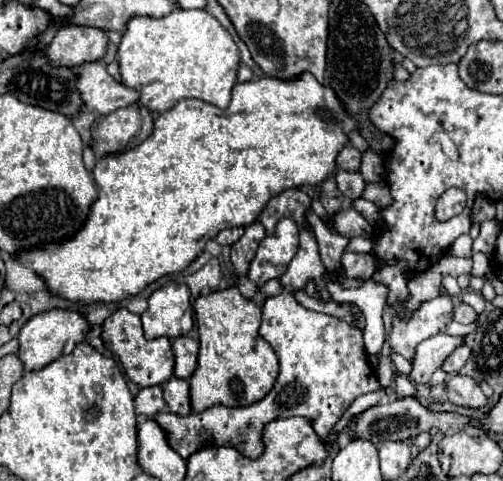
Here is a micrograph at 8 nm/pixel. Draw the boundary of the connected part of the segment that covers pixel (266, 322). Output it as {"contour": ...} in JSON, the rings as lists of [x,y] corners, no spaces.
{"contour":[[[286,189],[284,193],[272,197],[266,209],[260,215],[260,223],[266,233],[274,233],[276,223],[284,217],[290,217],[300,229],[300,249],[296,257],[290,261],[286,273],[278,279],[282,285],[282,293],[268,297],[262,305],[262,325],[260,335],[272,345],[274,353],[280,361],[280,375],[272,391],[262,399],[246,407],[224,407],[214,405],[202,413],[192,413],[188,417],[176,413],[158,413],[156,421],[168,433],[168,443],[174,451],[178,451],[184,459],[188,459],[200,447],[214,443],[216,447],[234,445],[246,457],[256,459],[262,455],[262,429],[268,421],[276,417],[302,415],[314,423],[314,429],[320,437],[326,437],[330,429],[340,421],[344,411],[352,405],[358,395],[380,389],[378,379],[374,377],[374,367],[368,361],[362,335],[352,335],[354,327],[342,319],[332,315],[314,313],[302,307],[294,299],[296,289],[304,289],[306,283],[314,283],[316,291],[322,299],[330,299],[324,281],[324,263],[318,253],[316,237],[310,229],[306,229],[306,211],[310,209],[312,197],[308,197],[300,189]]]}

